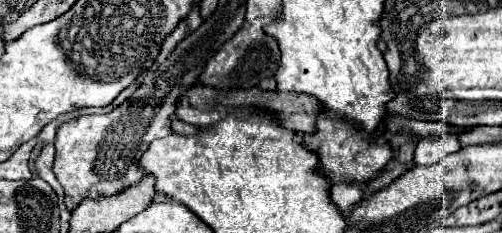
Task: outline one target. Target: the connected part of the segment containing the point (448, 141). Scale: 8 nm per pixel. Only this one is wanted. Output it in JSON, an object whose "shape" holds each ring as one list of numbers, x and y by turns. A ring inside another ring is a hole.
{"shape":[[445,135,445,137,425,137,423,141,417,143,415,149,415,163,417,165,433,165,445,155,459,151,461,143,455,139,455,135]]}

